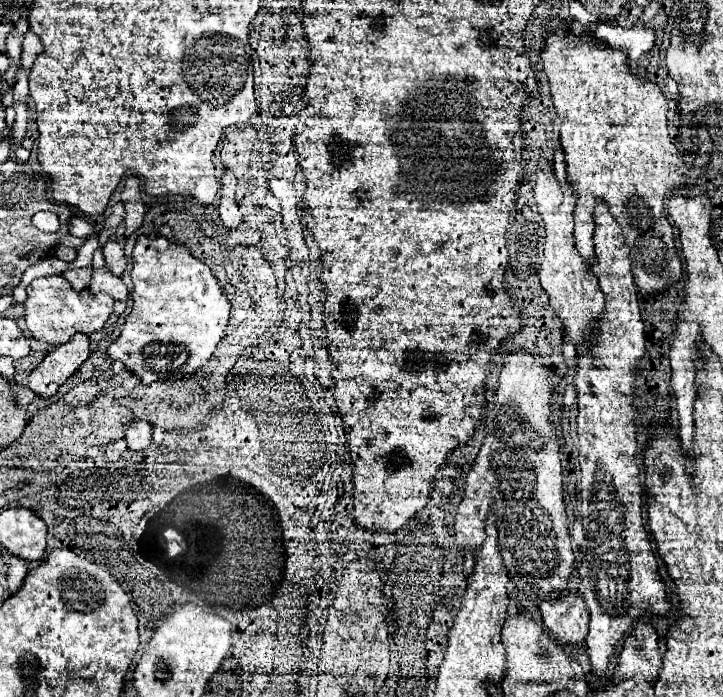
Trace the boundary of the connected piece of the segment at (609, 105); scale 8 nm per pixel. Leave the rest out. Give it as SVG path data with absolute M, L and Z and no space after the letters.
M566 22L564 30L562 26L556 26L556 36L548 36L548 40L540 40L538 34L530 36L528 52L538 54L544 62L544 72L548 72L548 92L556 116L560 118L560 142L566 154L568 180L572 180L572 188L578 192L574 210L576 250L588 264L596 262L592 244L592 204L596 200L604 200L610 206L614 220L618 220L622 226L628 248L632 248L632 274L640 292L660 292L668 284L678 282L682 276L682 264L680 256L676 254L674 232L668 228L668 218L664 216L664 198L668 198L672 192L678 192L678 188L684 190L684 180L688 174L684 158L672 144L668 130L667 112L674 112L672 94L676 94L676 82L668 72L666 58L658 66L658 78L656 70L636 72L632 68L632 58L616 56L616 50L598 42L598 34L572 34L572 22L568 22L568 32Z

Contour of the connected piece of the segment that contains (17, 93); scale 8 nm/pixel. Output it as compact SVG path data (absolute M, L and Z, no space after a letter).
M24 68L18 70L18 82L14 90L14 102L26 104L28 102L28 72Z

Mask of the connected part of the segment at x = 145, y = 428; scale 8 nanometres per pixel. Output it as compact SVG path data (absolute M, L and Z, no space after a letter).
M132 422L130 428L126 430L124 440L128 442L128 448L134 452L142 452L150 444L152 436L152 426L148 422Z

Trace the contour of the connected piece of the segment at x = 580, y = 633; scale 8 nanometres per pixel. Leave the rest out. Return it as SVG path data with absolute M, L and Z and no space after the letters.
M580 594L560 596L556 600L542 600L540 612L546 628L558 638L558 642L582 646L588 636L590 612Z

